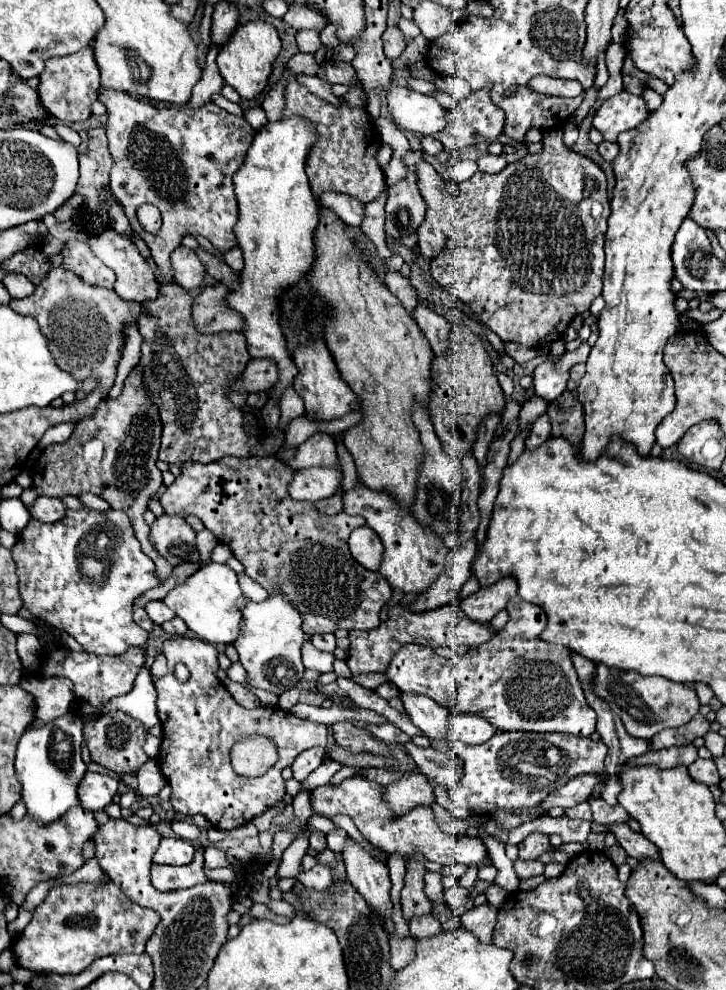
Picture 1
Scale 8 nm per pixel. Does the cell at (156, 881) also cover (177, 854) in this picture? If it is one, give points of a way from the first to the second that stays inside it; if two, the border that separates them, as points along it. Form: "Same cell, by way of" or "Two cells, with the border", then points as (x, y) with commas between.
Two cells, with the border (153, 864), (159, 864), (164, 866), (188, 865), (194, 859), (194, 854), (196, 852)

